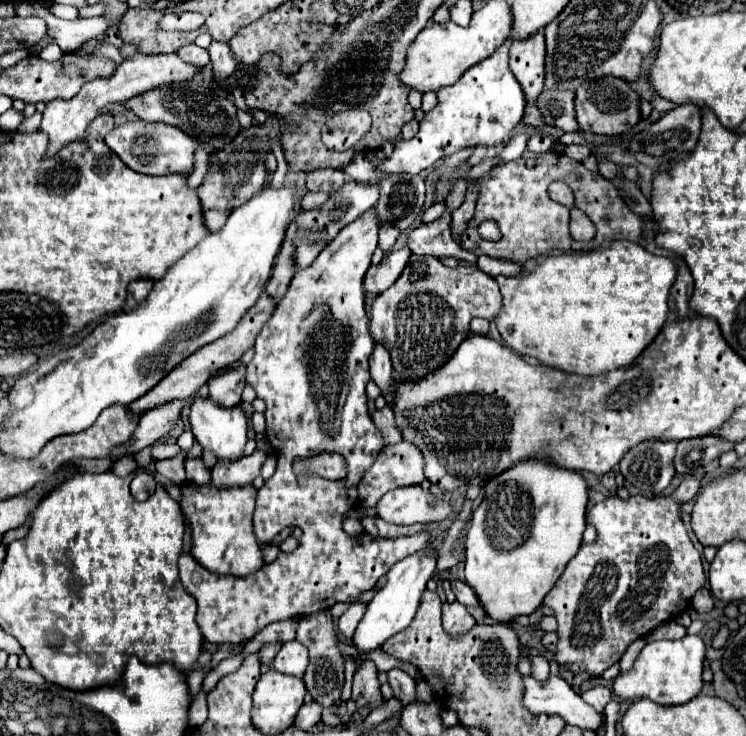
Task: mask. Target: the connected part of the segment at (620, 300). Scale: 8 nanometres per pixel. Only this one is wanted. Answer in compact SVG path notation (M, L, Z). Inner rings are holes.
M624 240L610 242L582 254L544 254L528 260L518 276L496 278L502 292L502 310L496 314L494 324L506 346L522 356L534 356L546 366L580 376L594 376L600 372L606 374L610 370L632 364L634 358L656 338L658 330L666 322L668 292L674 278L674 260L654 256L640 244Z

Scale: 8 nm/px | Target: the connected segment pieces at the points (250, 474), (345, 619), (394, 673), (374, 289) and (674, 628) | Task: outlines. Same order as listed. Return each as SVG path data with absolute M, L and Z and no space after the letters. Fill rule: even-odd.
M254 450L250 456L240 458L238 462L230 460L218 460L212 468L212 482L216 486L246 486L252 484L252 480L260 474L260 468L266 460L264 450Z
M356 602L354 606L348 606L348 610L346 610L346 612L340 616L340 620L338 620L338 630L340 630L342 636L352 638L358 622L362 620L364 610L366 610L366 606L364 606L362 602Z
M396 668L390 670L390 672L388 672L388 682L390 682L390 686L392 686L396 698L398 698L404 706L414 704L414 702L420 702L420 700L416 698L416 680L410 678L406 672L396 670Z
M404 246L402 250L396 250L384 256L378 266L370 266L364 276L364 290L370 294L380 294L386 288L390 288L402 274L410 254L412 252L408 250L408 246Z
M670 620L670 622L658 626L654 632L650 632L646 636L646 642L650 642L650 640L662 640L662 638L682 638L684 634L686 634L686 628L676 624L674 620Z

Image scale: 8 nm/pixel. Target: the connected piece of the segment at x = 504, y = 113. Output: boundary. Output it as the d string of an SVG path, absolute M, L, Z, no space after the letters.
M504 42L490 58L478 62L462 74L462 78L448 88L436 92L438 104L424 114L420 130L410 140L398 140L394 152L378 164L380 174L420 174L422 170L436 164L440 158L446 158L468 146L486 146L494 148L508 142L514 128L520 124L524 114L524 94L518 86L514 74L508 68L508 48L510 42Z

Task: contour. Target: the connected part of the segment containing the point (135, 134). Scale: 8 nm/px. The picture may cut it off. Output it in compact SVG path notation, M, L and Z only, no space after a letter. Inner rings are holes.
M134 120L126 122L122 126L116 126L108 136L106 144L112 152L118 154L118 158L140 174L150 176L166 176L166 174L192 174L194 172L194 152L198 150L198 142L190 138L186 132L182 132L176 126L162 124L162 122L144 122Z

